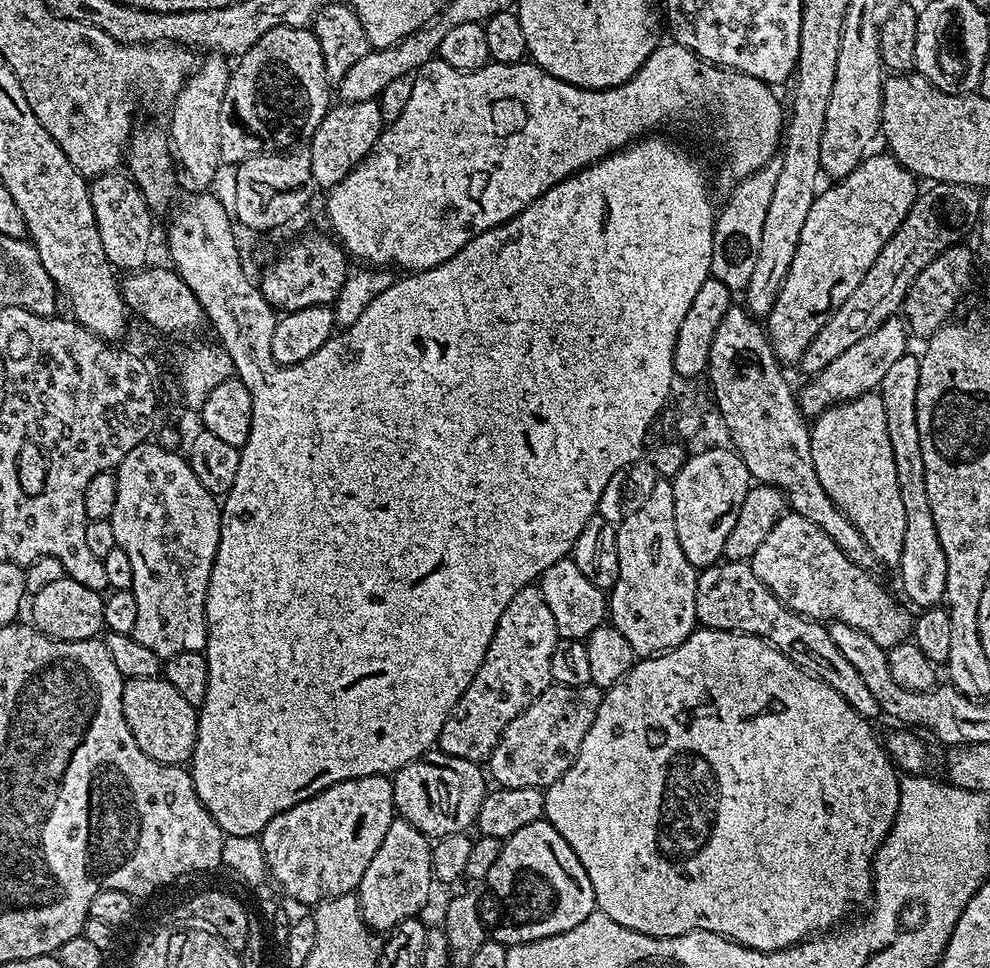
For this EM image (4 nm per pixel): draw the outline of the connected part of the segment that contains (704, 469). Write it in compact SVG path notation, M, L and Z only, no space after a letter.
M731 447L708 448L705 452L693 451L685 460L682 470L671 477L674 494L674 526L678 534L678 546L682 546L682 554L698 570L709 568L724 555L726 538L730 538L730 530L734 530L734 522L738 522L738 510L742 510L742 502L750 487L750 477L739 453Z

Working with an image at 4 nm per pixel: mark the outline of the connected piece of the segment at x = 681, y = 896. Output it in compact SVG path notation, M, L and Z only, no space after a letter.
M697 627L695 632L691 632L677 648L669 648L666 652L661 652L647 658L640 658L633 663L632 669L627 672L617 684L604 692L604 701L598 706L598 714L586 730L586 738L582 738L582 746L578 750L576 760L544 792L544 816L549 824L554 825L558 834L566 838L566 842L578 854L586 874L590 878L590 886L594 886L594 898L596 906L604 915L609 916L614 922L626 926L635 932L641 932L647 936L681 936L687 932L713 932L719 936L726 936L736 944L742 944L747 948L754 948L759 952L779 952L782 948L790 948L799 945L801 940L809 939L813 934L821 930L832 930L841 923L843 916L851 914L855 908L860 908L869 903L872 899L872 862L876 858L876 851L880 848L880 843L886 838L886 834L892 829L894 818L898 814L900 805L900 782L898 769L892 763L892 757L888 754L888 749L878 737L872 733L872 728L867 719L859 716L858 713L826 682L814 678L809 672L802 671L790 658L786 658L780 651L768 644L764 640L759 640L756 636L748 636L744 632L727 632L717 628Z

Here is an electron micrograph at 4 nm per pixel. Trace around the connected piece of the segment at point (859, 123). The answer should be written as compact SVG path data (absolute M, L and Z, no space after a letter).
M848 8L842 26L842 42L838 46L838 70L834 73L834 91L830 94L830 106L826 106L826 126L822 126L822 150L820 167L823 175L843 178L869 155L871 146L881 135L880 115L886 69L880 57L880 27L884 21L884 12L880 8Z

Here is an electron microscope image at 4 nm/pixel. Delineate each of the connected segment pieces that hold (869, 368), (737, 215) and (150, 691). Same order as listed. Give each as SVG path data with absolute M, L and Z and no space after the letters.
M894 315L873 333L851 346L850 350L843 351L834 362L813 375L804 389L799 389L798 399L804 415L815 418L836 404L864 396L868 392L876 392L893 363L910 352L908 336L910 337L910 329L907 323L899 315Z
M780 156L773 157L766 166L760 167L754 174L734 186L736 188L726 206L721 207L717 215L709 273L713 279L722 282L733 292L743 291L754 274L755 263L758 262L759 243L762 242L763 223L781 170Z
M134 677L125 679L120 702L122 714L130 734L134 734L134 742L154 762L184 766L191 761L192 750L196 745L197 709L170 682L162 678Z

